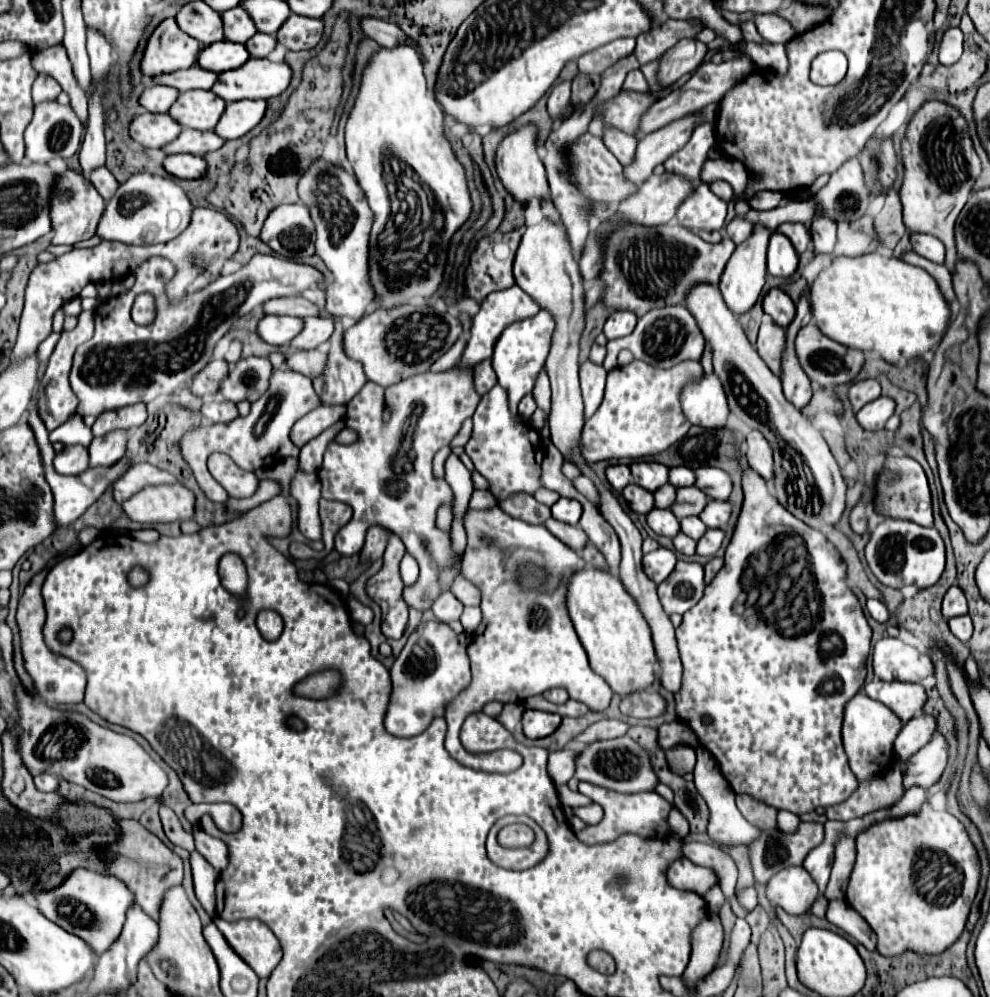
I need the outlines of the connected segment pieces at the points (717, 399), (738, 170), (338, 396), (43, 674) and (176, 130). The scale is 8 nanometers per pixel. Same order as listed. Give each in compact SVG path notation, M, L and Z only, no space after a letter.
M705 375L703 379L687 385L681 393L681 407L693 425L705 429L725 427L729 415L727 397L717 375Z
M715 159L715 161L707 161L703 165L700 178L704 182L710 184L716 180L727 181L731 183L735 195L739 195L747 183L747 171L741 167L741 163L737 163L737 159Z
M335 319L335 331L329 339L331 347L329 347L329 355L327 355L327 365L325 365L325 375L313 379L313 387L317 391L317 395L323 399L325 405L335 405L335 403L349 403L359 391L361 387L367 383L365 379L365 371L361 367L361 363L349 359L343 351L343 325L339 319Z
M47 569L39 571L37 575L33 575L33 579L27 583L21 599L19 599L19 607L17 607L17 625L19 625L19 635L21 635L21 653L23 653L23 663L25 663L25 671L31 675L33 685L35 685L35 693L49 703L49 707L57 707L57 705L75 705L83 701L83 691L85 691L85 671L73 663L67 657L55 655L47 649L45 641L43 641L43 623L45 623L45 607L43 607L43 597L41 597L41 585L47 577Z
M139 113L129 123L129 135L145 149L161 149L181 133L181 125L169 113Z

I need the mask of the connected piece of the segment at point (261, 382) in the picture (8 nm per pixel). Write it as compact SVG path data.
M245 357L239 359L237 365L229 371L229 375L223 379L219 393L237 403L241 399L257 401L269 387L271 377L271 363L263 357Z

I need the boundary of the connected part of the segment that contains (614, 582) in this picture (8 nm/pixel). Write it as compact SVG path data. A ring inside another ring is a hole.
M587 567L583 571L577 571L569 579L567 587L569 617L583 649L589 655L591 669L599 673L619 697L653 687L657 681L657 657L651 641L651 631L647 621L641 617L635 599L625 591L621 579L613 573Z

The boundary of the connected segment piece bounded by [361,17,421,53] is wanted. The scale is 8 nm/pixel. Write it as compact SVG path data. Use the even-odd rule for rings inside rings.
M361 17L361 29L367 37L375 39L383 47L395 47L397 43L409 43L409 45L415 45L417 51L421 53L419 45L411 37L407 37L395 23L389 23L377 17Z

